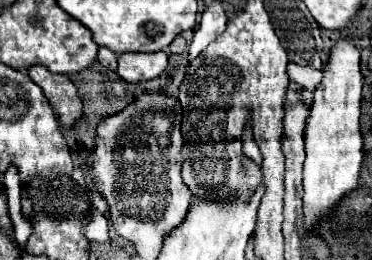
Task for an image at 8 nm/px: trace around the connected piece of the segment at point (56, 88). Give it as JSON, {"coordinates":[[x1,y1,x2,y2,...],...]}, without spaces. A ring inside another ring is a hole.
{"coordinates":[[33,66,27,70,27,74,43,88,51,108,65,128,71,128,83,118,83,102,77,94,75,84,67,76,53,74,45,66]]}

